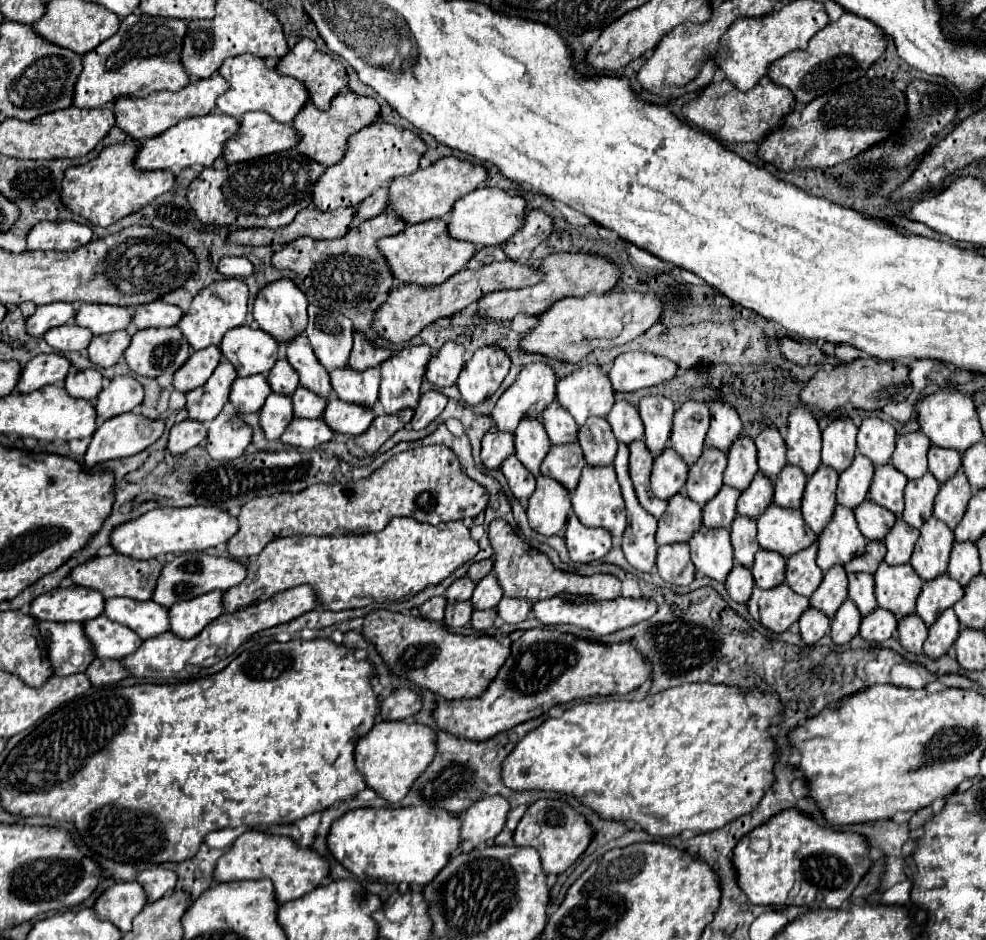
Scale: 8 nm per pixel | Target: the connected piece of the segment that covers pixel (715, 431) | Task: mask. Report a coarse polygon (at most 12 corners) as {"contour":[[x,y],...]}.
{"contour":[[711,402],[705,446],[727,452],[743,424],[729,404]]}

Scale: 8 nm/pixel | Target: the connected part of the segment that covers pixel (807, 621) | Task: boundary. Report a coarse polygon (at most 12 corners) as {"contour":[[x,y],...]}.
{"contour":[[813,606],[799,618],[801,638],[813,646],[829,632],[829,618]]}

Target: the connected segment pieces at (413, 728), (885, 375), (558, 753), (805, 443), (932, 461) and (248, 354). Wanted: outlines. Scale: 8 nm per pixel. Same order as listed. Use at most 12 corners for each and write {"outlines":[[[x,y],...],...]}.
{"outlines":[[[379,722],[355,746],[365,784],[391,804],[429,766],[435,734]],[[873,358],[819,370],[799,392],[831,414],[911,396],[903,364]],[[683,684],[577,704],[509,790],[651,836],[711,832],[773,784],[775,694]],[[807,408],[787,426],[787,462],[811,476],[821,432]],[[929,448],[929,472],[939,484],[961,468],[961,454]],[[237,326],[219,346],[237,376],[267,374],[277,342]]]}

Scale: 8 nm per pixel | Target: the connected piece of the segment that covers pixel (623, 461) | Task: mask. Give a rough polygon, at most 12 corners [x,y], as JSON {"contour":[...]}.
{"contour":[[629,448],[615,472],[627,504],[623,554],[639,572],[655,568],[657,520],[639,506],[629,478]]}

